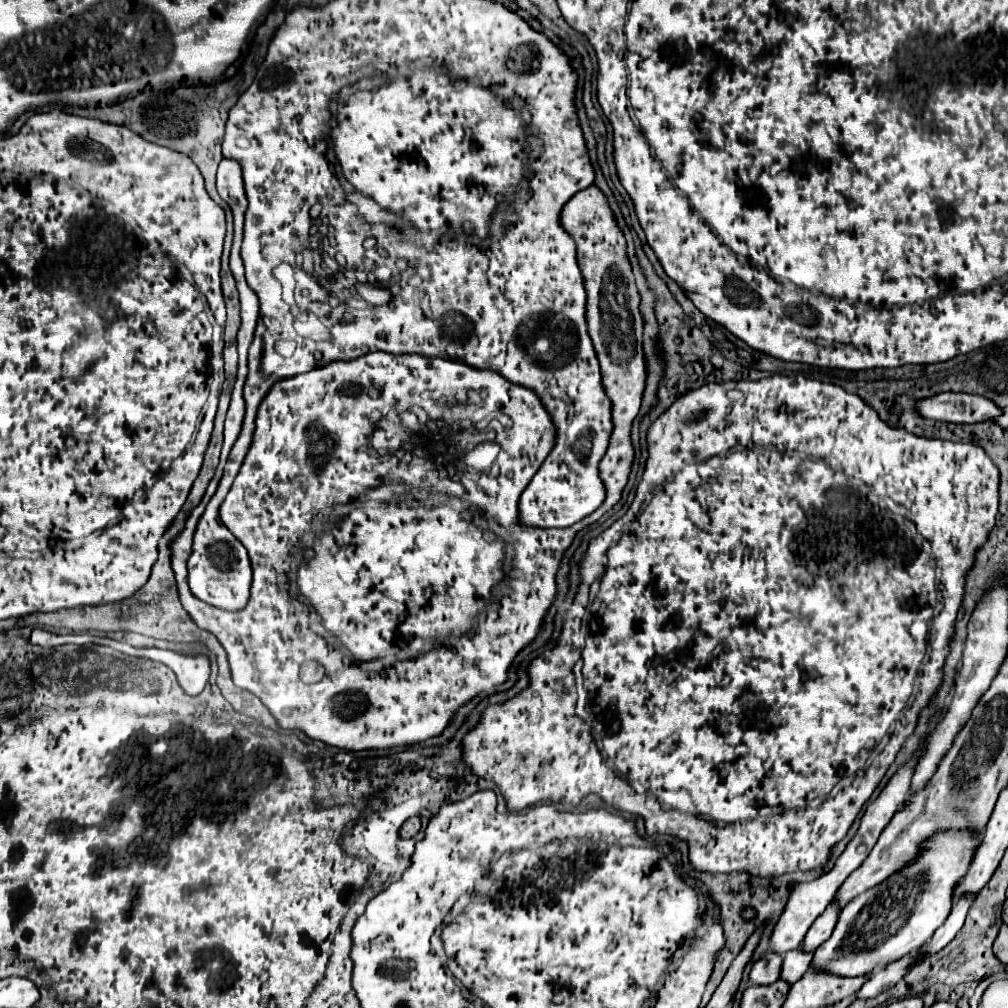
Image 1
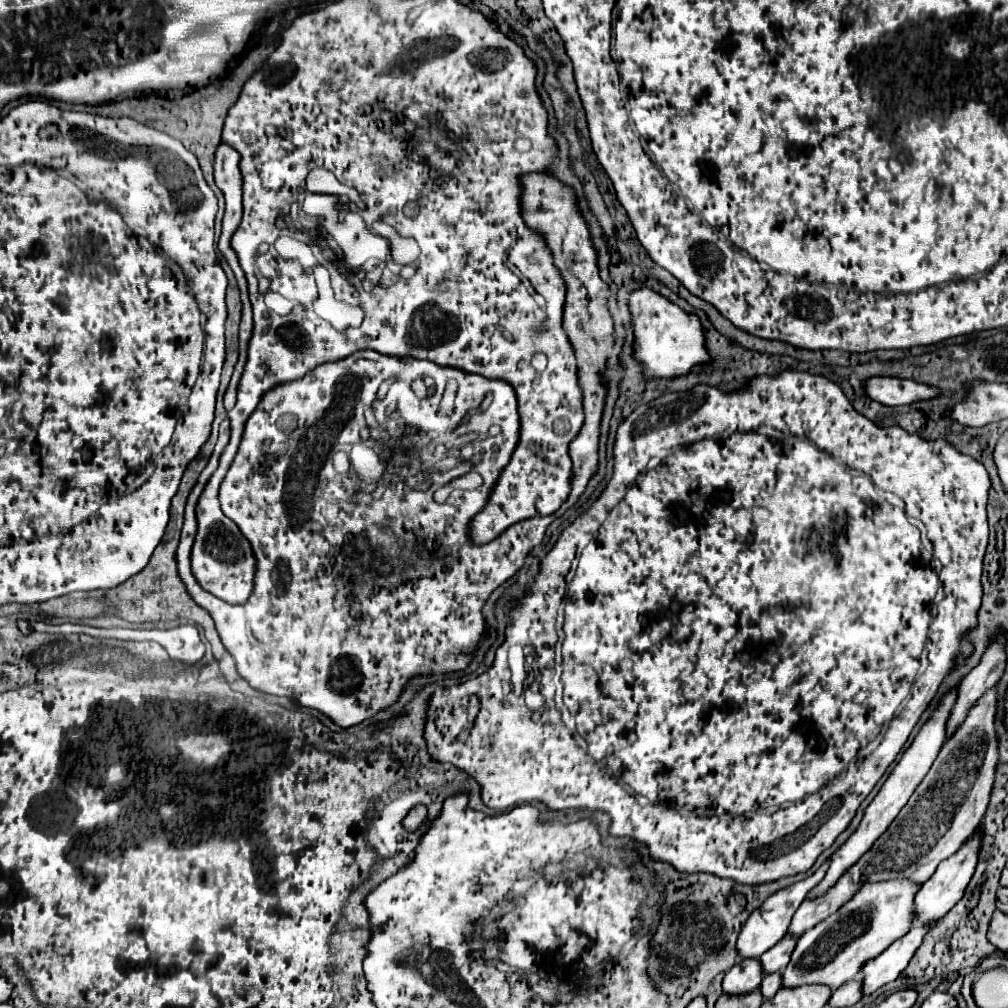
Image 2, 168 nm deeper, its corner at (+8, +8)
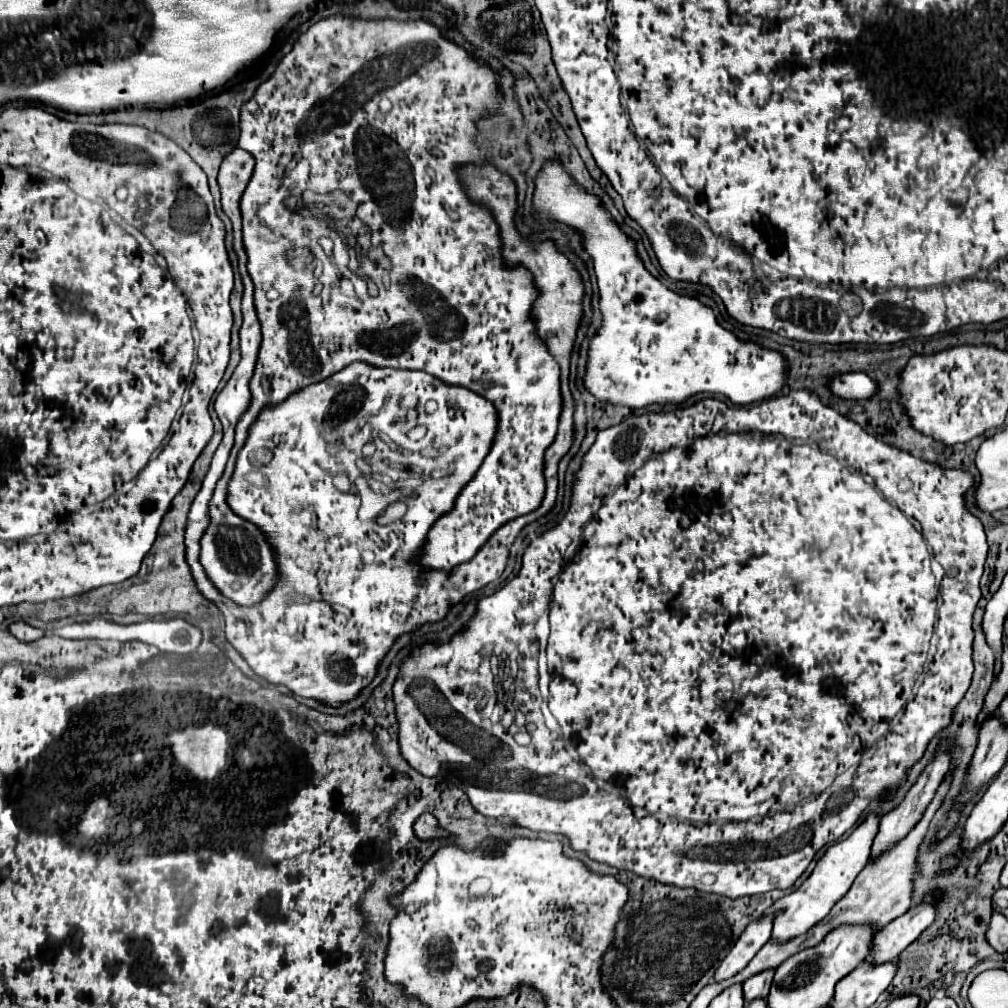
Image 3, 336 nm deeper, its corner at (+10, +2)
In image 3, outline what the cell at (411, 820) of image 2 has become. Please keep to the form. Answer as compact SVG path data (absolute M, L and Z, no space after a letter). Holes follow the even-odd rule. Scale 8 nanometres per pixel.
M422 814L414 824L414 832L420 840L434 840L434 838L440 838L440 836L444 836L444 838L450 836L448 830L440 828L438 820L432 814Z

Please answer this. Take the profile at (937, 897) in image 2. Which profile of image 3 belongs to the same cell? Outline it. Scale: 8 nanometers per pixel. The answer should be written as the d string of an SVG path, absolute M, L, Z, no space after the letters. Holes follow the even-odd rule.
M930 896L922 904L916 904L906 914L898 916L894 922L874 934L874 946L870 948L870 964L882 964L894 960L910 942L914 942L920 932L924 932L934 922L934 906Z

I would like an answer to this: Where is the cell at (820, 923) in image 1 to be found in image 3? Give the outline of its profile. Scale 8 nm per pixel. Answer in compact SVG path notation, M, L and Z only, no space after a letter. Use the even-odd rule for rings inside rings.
M764 970L762 974L756 974L754 978L748 978L742 984L742 992L744 992L744 1000L750 1002L754 998L766 998L768 990L770 990L770 982L772 982L774 970Z

